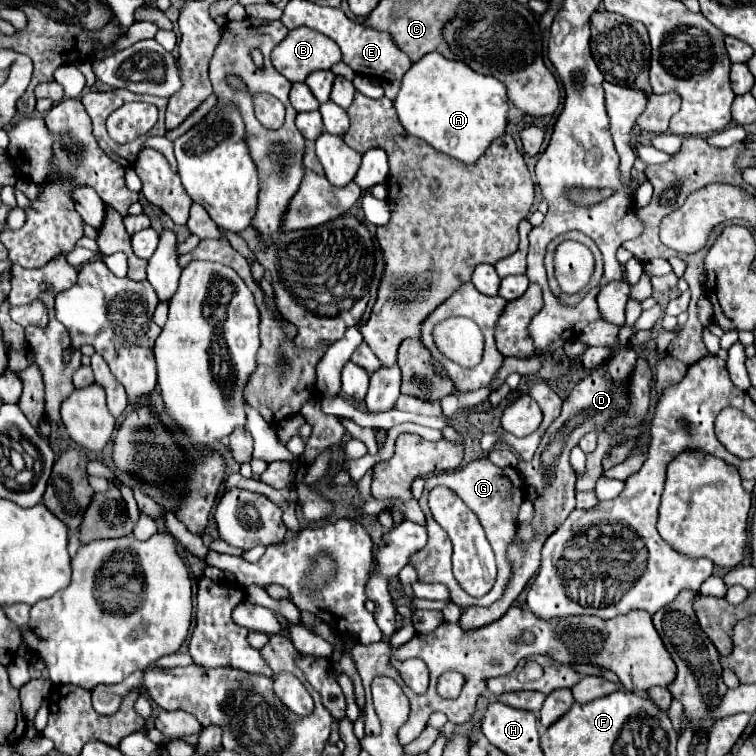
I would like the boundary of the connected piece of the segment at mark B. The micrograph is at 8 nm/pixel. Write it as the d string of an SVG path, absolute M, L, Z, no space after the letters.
M296 28L274 48L272 64L290 82L304 82L314 70L328 70L340 62L340 48L328 36L310 30Z

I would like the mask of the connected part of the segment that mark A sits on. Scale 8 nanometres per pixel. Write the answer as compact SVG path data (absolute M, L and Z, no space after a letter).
M432 52L412 64L404 74L394 108L408 134L426 140L436 150L464 164L474 164L494 140L506 134L510 106L506 88L500 80L476 74L466 64Z

